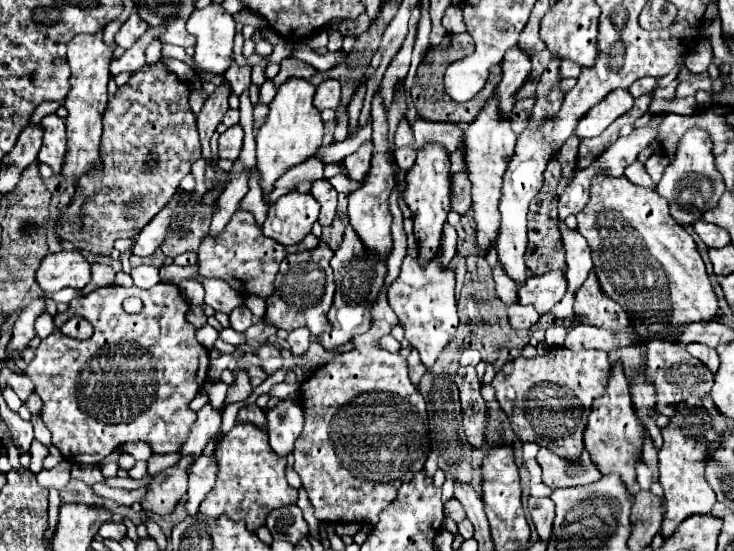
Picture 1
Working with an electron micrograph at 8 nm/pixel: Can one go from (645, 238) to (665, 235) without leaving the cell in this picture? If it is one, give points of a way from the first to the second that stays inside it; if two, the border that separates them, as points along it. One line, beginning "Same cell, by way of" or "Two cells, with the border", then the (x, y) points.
Same cell, by way of (655, 233)

